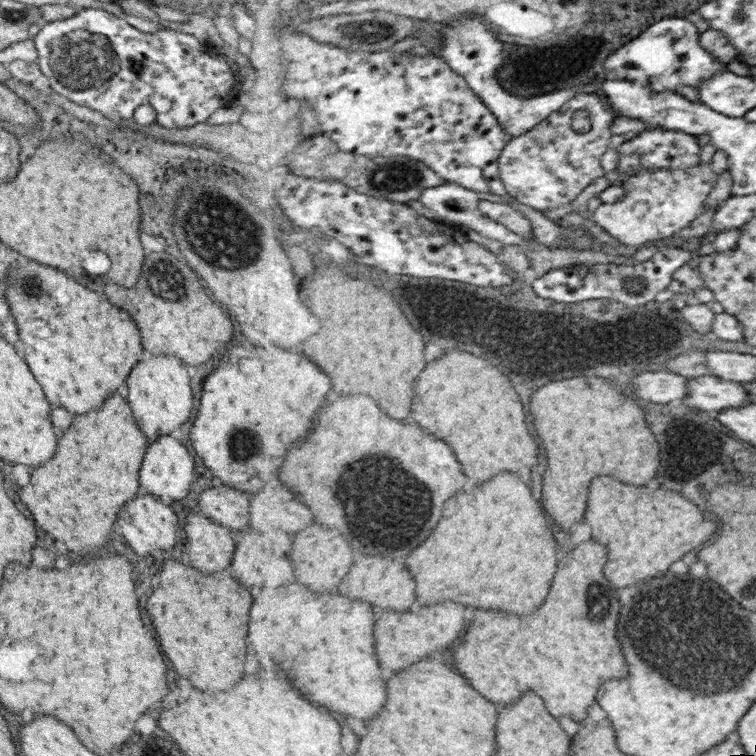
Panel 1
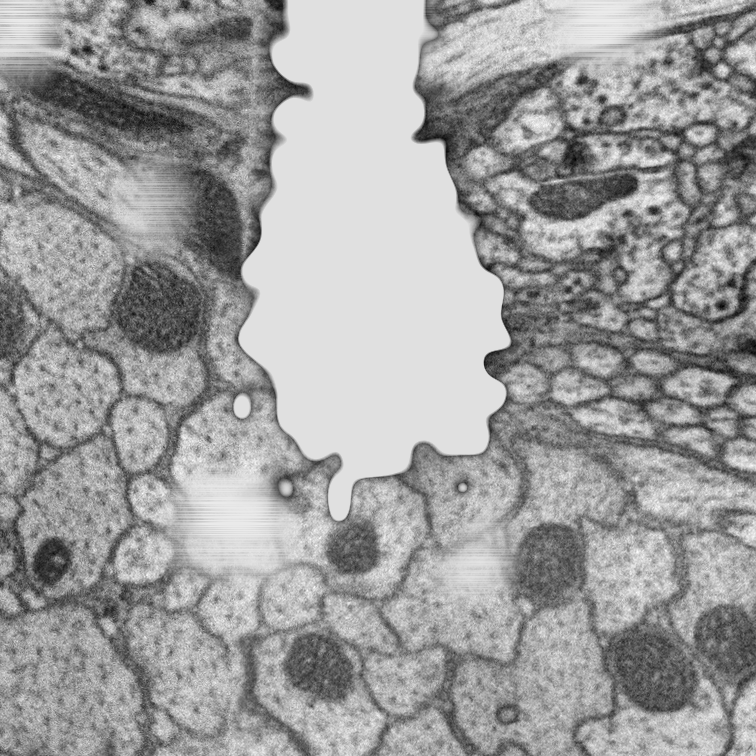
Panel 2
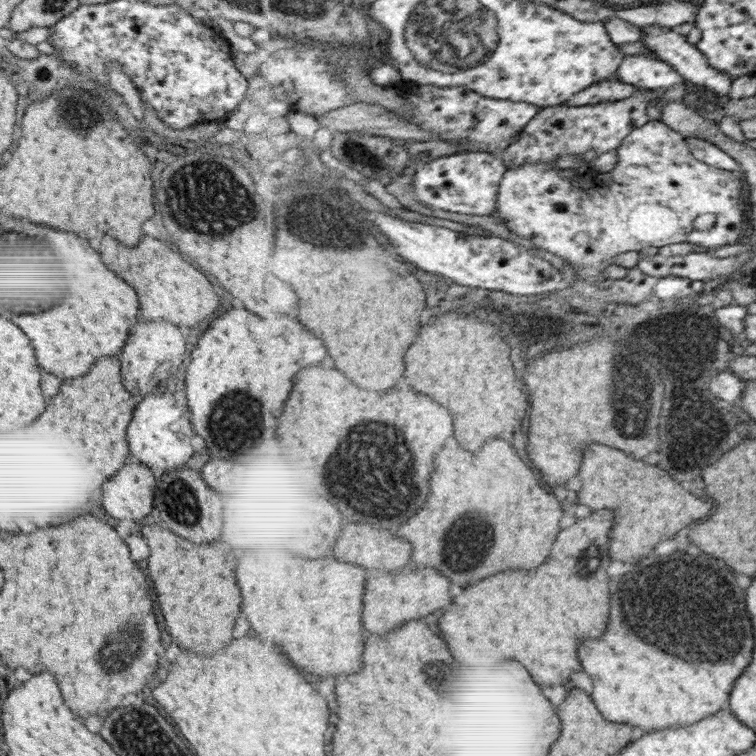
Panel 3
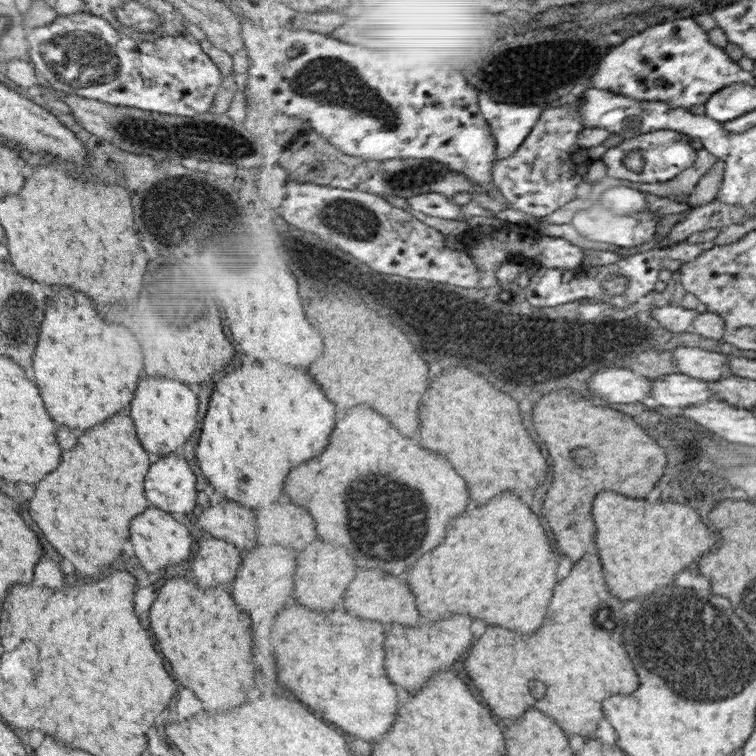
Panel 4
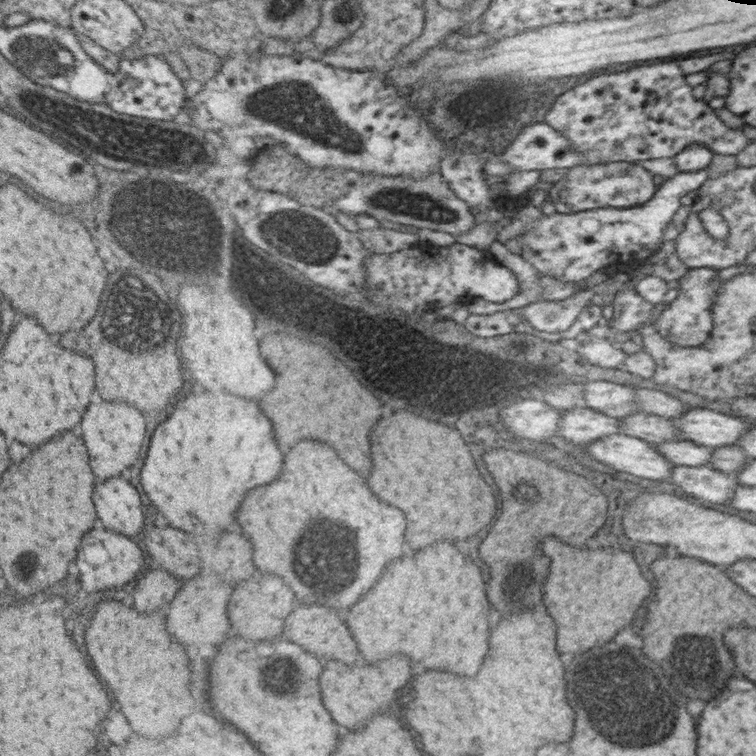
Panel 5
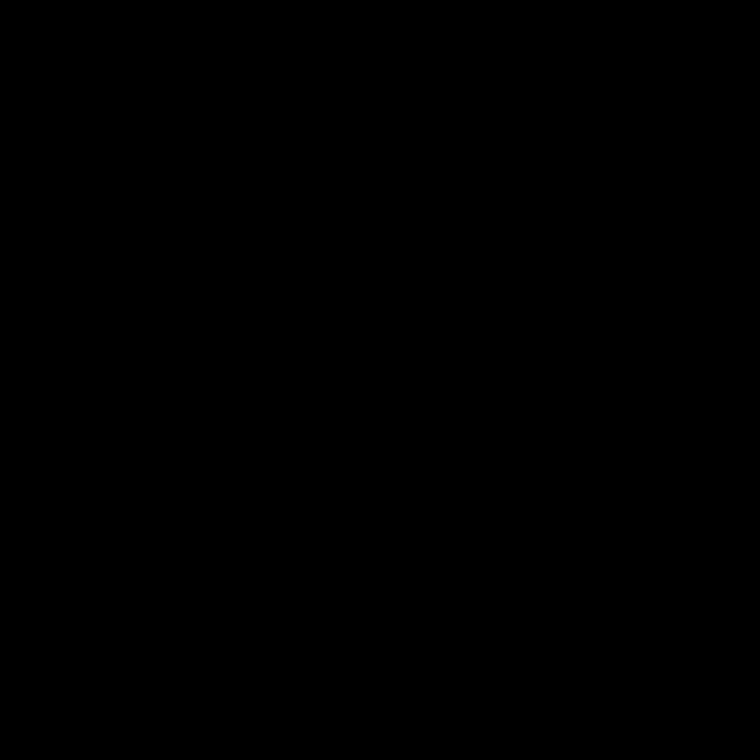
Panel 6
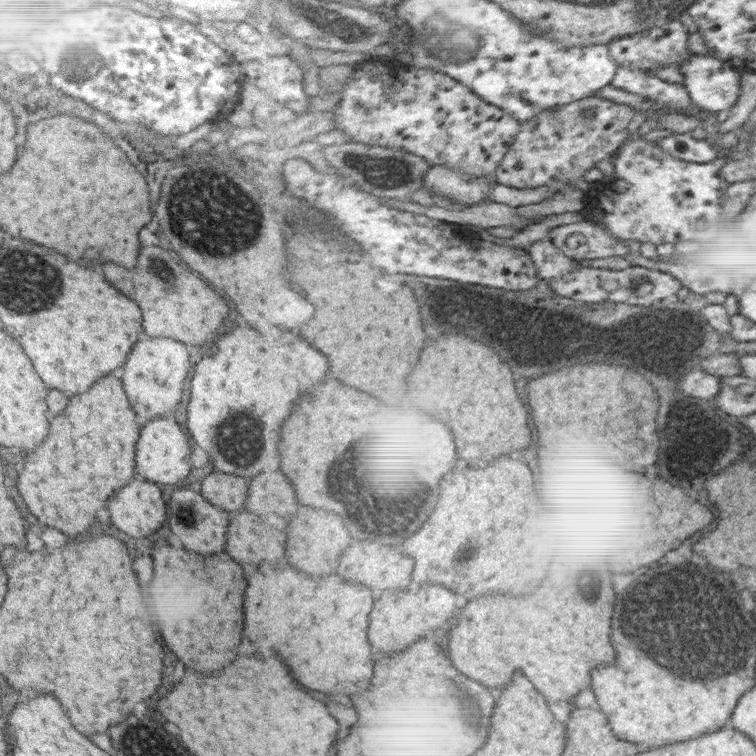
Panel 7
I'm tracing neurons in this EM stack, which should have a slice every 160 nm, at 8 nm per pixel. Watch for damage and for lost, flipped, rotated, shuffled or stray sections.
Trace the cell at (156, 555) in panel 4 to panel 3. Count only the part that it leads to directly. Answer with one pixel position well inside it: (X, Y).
(130, 496)

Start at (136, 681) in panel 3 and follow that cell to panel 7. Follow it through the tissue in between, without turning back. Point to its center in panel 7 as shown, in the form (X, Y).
(74, 624)

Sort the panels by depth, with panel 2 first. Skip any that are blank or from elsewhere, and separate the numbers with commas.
2, 5, 4, 1, 7, 3

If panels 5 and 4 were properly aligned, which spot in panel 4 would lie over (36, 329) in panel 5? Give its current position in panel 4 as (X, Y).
(83, 329)

